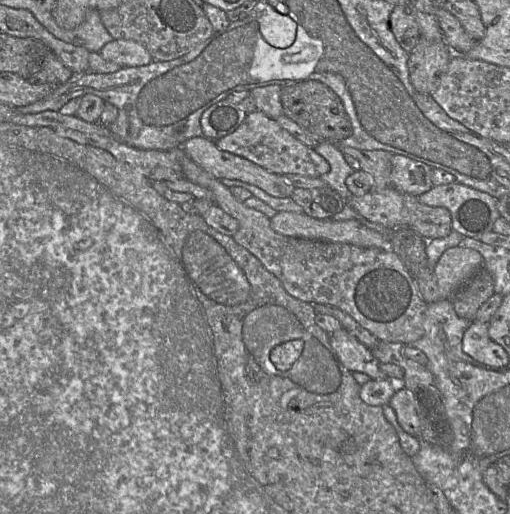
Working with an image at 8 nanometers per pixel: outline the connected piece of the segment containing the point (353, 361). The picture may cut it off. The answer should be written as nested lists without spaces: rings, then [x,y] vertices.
[[[345,328],[329,334],[329,339],[339,360],[350,372],[362,372],[371,379],[387,378],[380,370],[380,361],[372,351]]]

